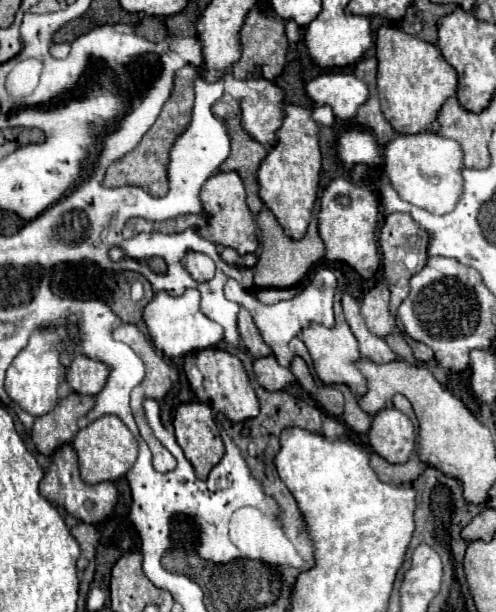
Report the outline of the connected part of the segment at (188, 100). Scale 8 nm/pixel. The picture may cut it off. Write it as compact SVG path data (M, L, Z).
M184 66L174 74L174 88L170 98L166 100L160 116L152 124L152 128L142 136L140 144L128 152L124 158L116 160L112 166L108 166L106 176L102 180L102 186L140 186L150 196L164 196L168 192L168 180L166 180L166 166L168 166L168 148L174 144L176 136L180 136L180 130L188 126L190 112L192 112L192 100L194 100L194 78L198 76L194 66Z

